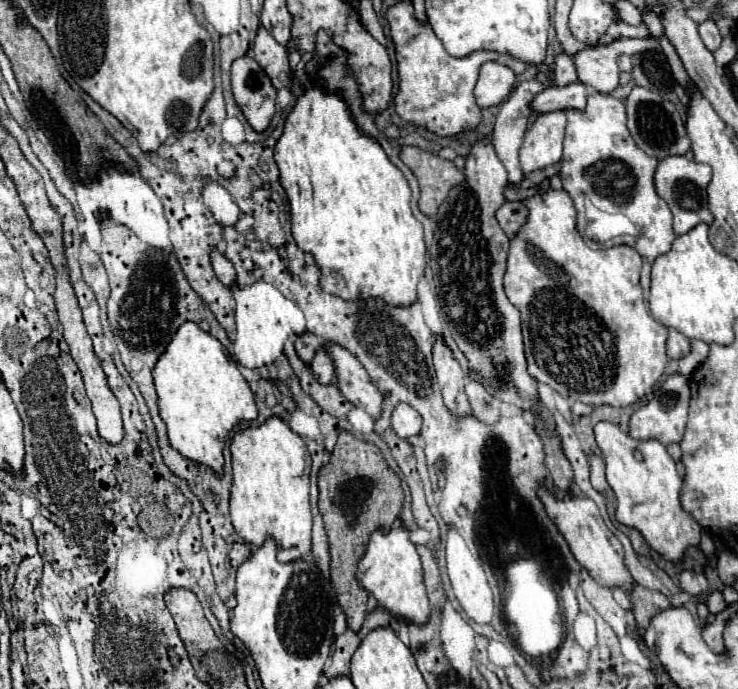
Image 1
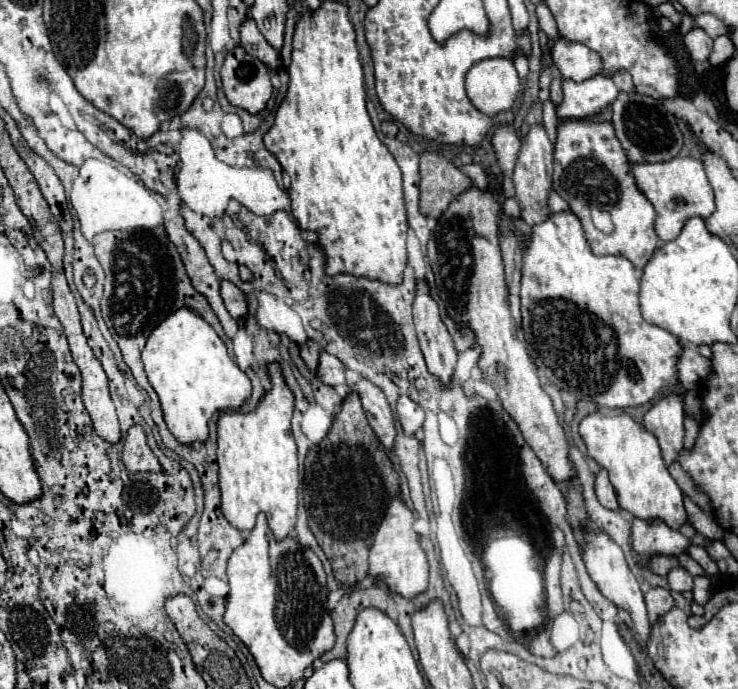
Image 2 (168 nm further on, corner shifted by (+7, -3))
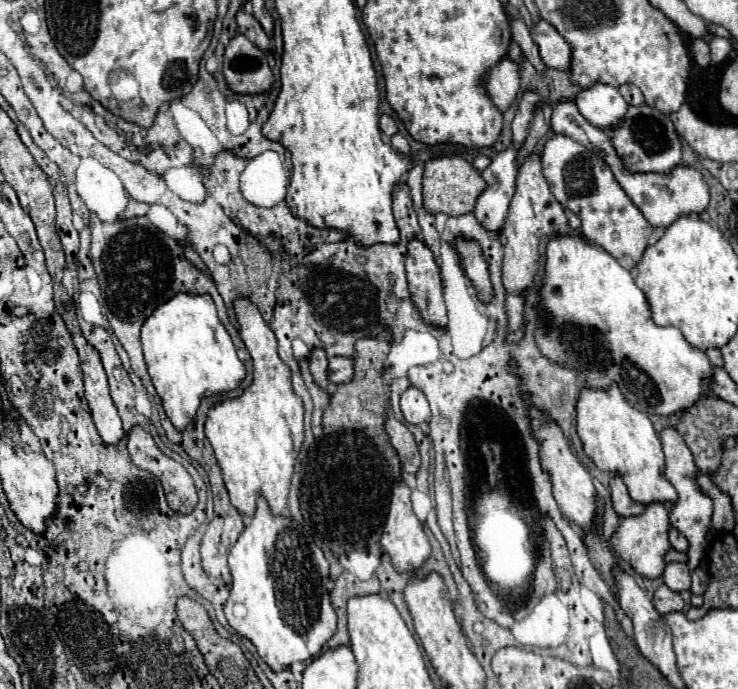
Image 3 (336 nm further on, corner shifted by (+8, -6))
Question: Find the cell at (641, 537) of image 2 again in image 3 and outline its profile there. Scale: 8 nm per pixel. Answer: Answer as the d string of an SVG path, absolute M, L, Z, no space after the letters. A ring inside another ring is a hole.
M652 502L652 504L646 506L644 514L620 520L620 526L618 526L616 534L612 534L612 538L610 538L610 546L622 560L626 560L634 568L636 574L640 574L644 578L650 578L650 580L660 578L662 572L664 572L664 566L666 566L664 554L670 548L668 528L670 528L670 522L668 522L666 504Z

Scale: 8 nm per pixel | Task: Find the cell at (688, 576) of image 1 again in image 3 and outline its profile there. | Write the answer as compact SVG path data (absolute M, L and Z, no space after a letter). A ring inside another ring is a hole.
M680 562L666 564L662 578L664 578L664 584L674 592L682 592L690 588L690 570L686 564L680 564Z

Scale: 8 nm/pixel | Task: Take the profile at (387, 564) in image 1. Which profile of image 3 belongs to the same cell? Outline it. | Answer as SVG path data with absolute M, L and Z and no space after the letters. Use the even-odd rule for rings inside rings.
M404 480L396 482L394 492L392 492L392 502L390 502L390 510L388 510L388 518L384 524L384 534L382 534L382 552L390 554L392 564L396 566L398 572L410 572L418 566L422 566L428 556L430 556L430 542L426 538L424 526L422 522L416 518L416 514L412 512L412 502L410 502L410 488Z

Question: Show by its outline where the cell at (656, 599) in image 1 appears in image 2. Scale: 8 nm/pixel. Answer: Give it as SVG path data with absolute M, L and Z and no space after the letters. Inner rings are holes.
M653 587L645 593L645 603L647 603L647 611L649 611L649 621L655 623L663 613L667 613L675 603L671 599L671 591L669 589L661 589L661 587Z

